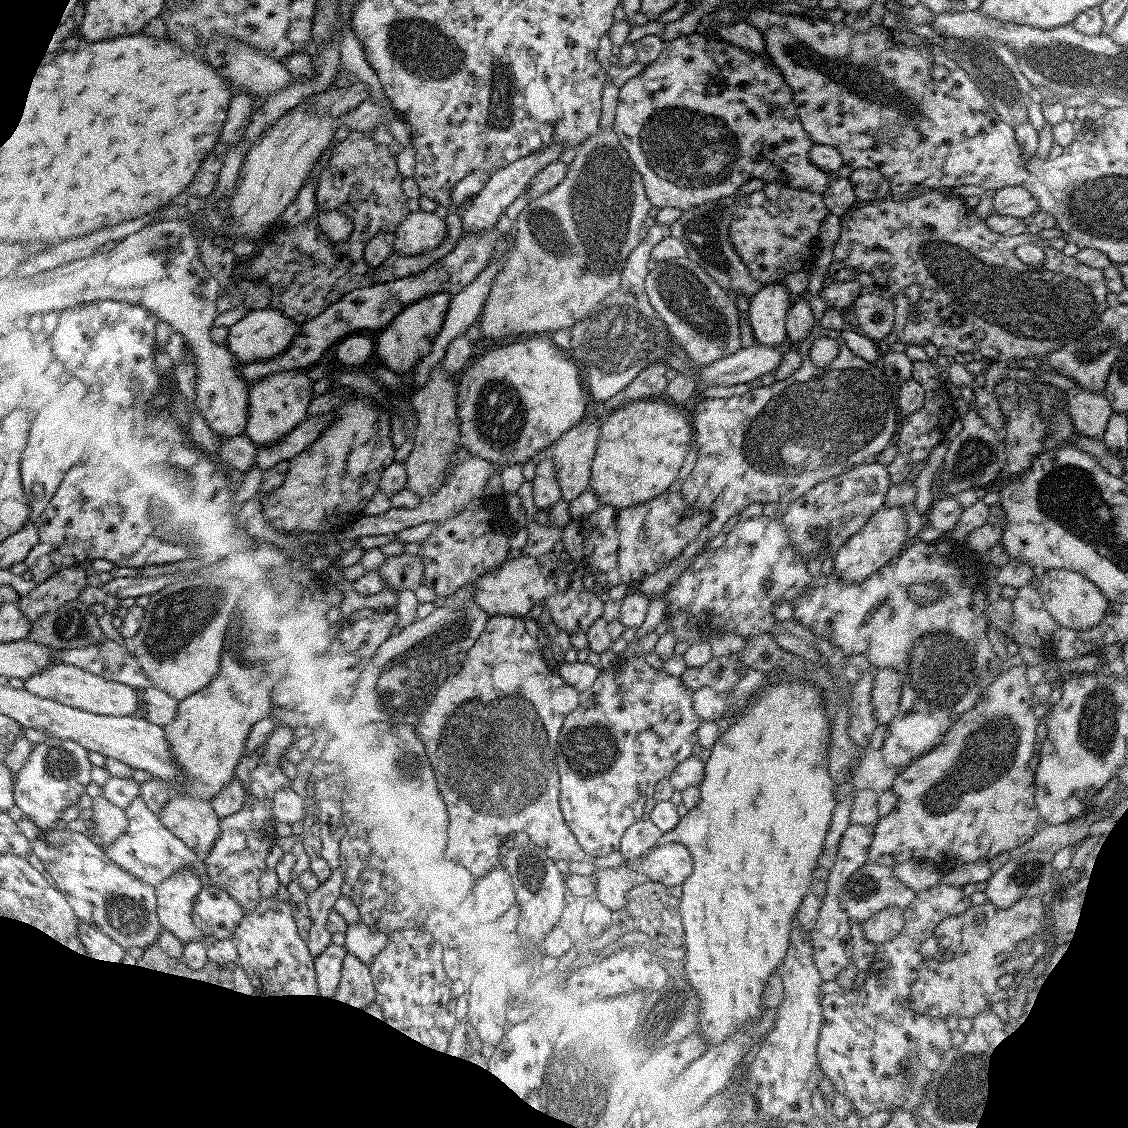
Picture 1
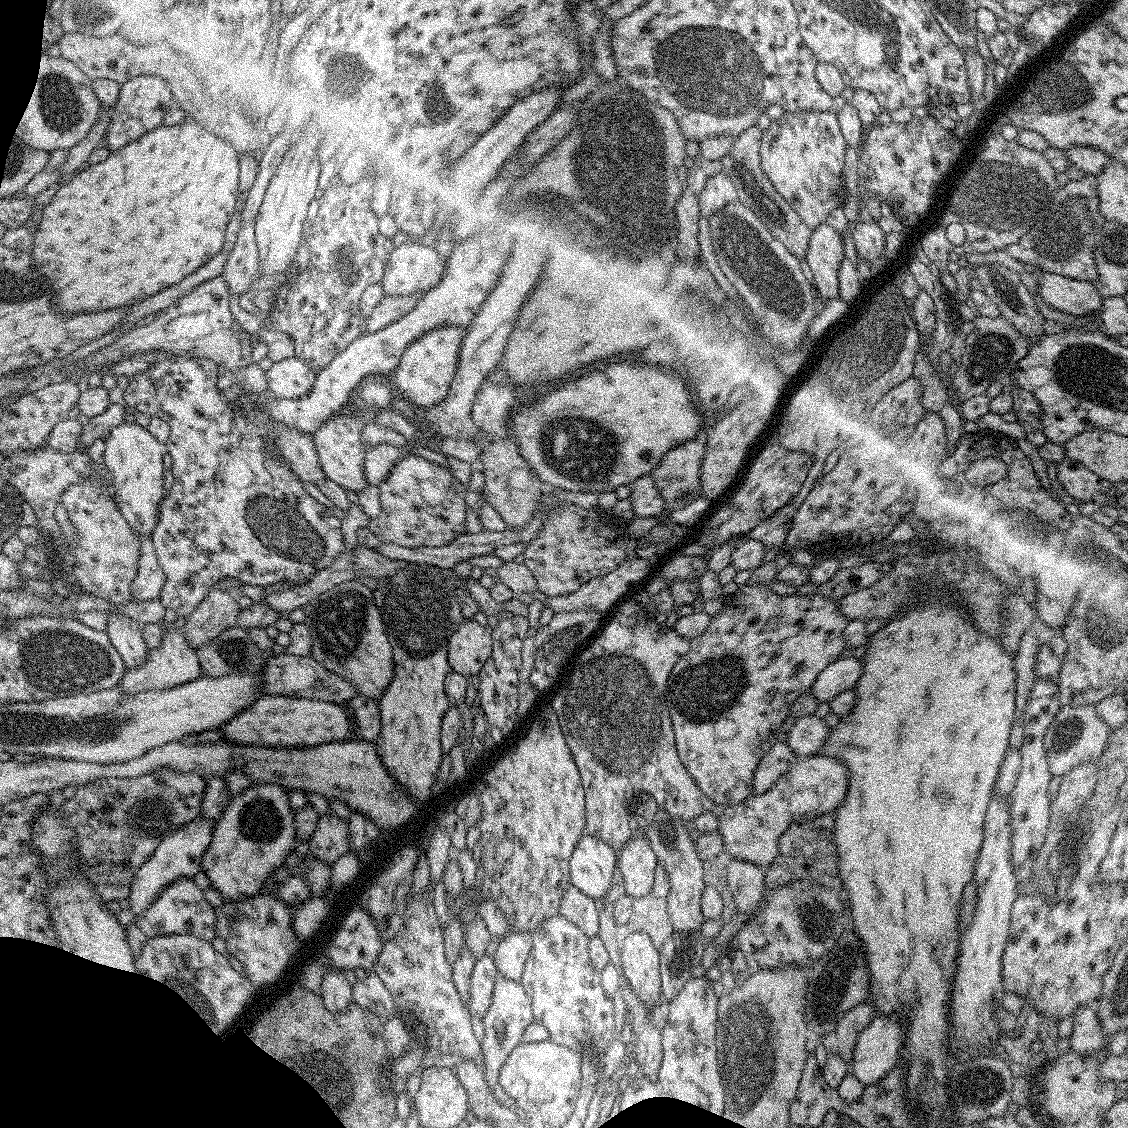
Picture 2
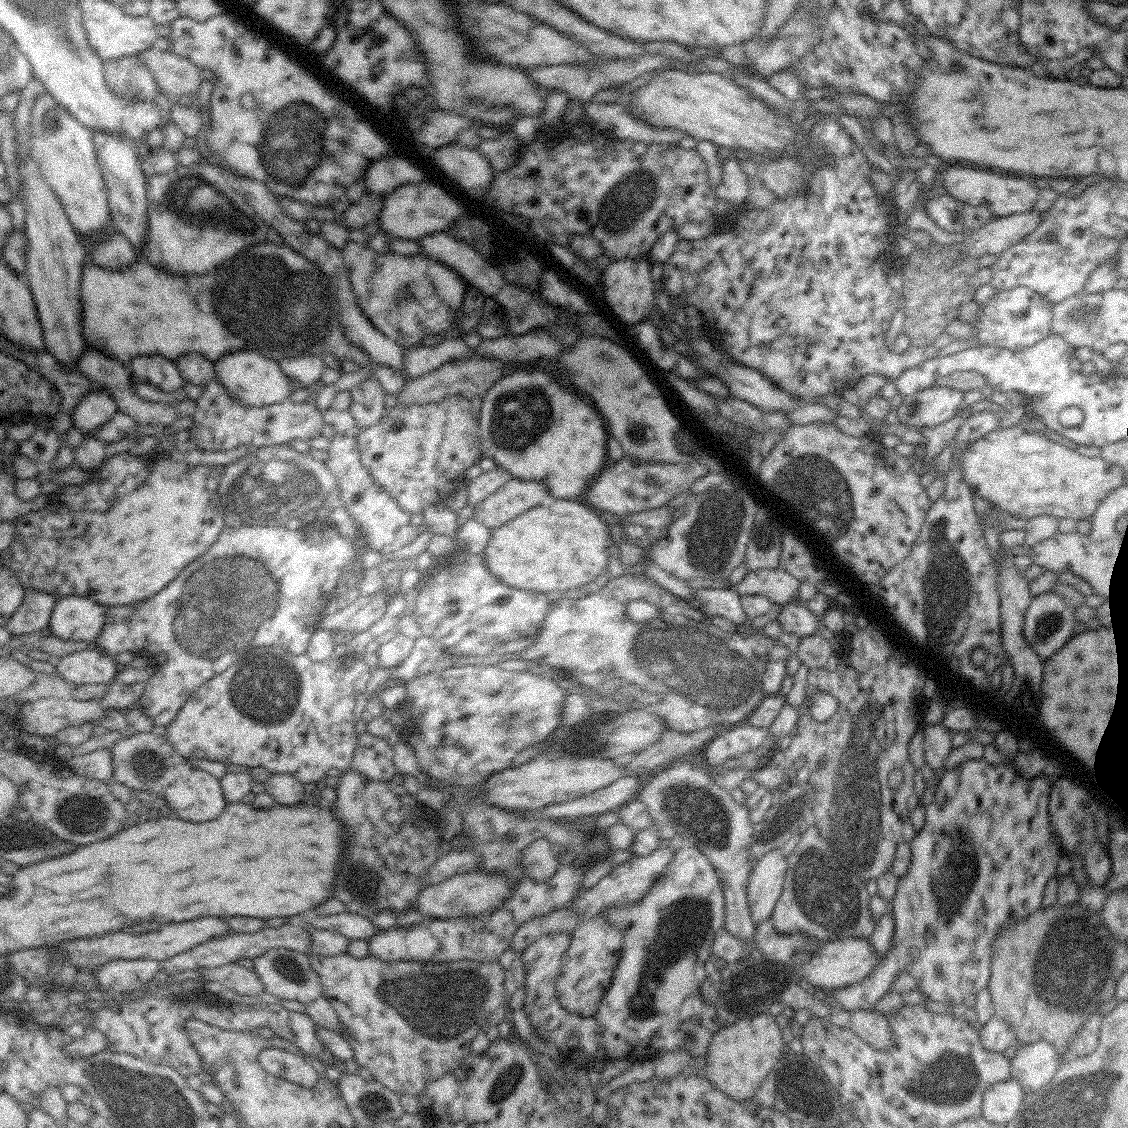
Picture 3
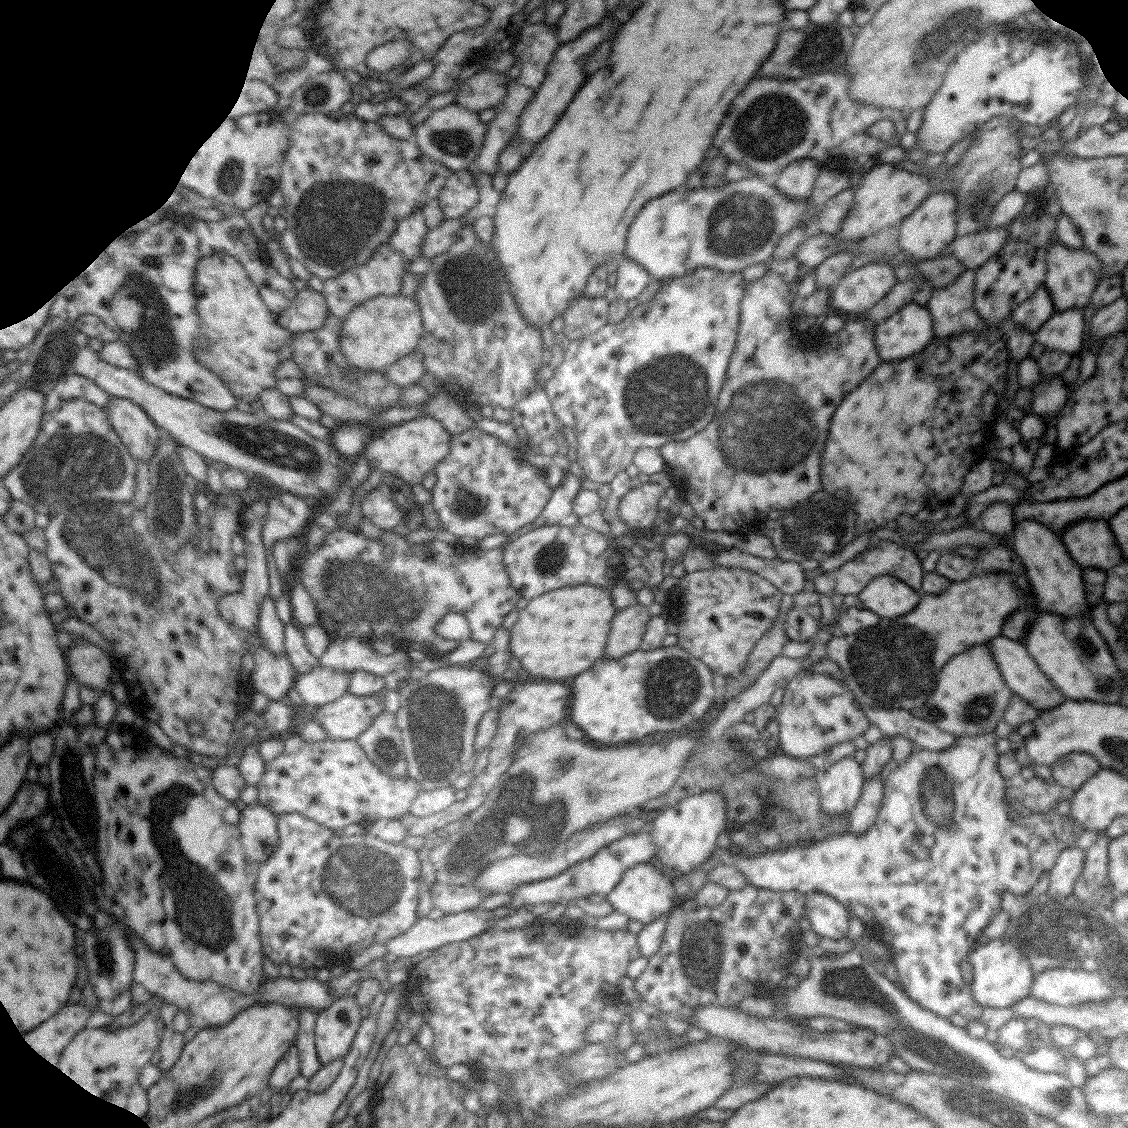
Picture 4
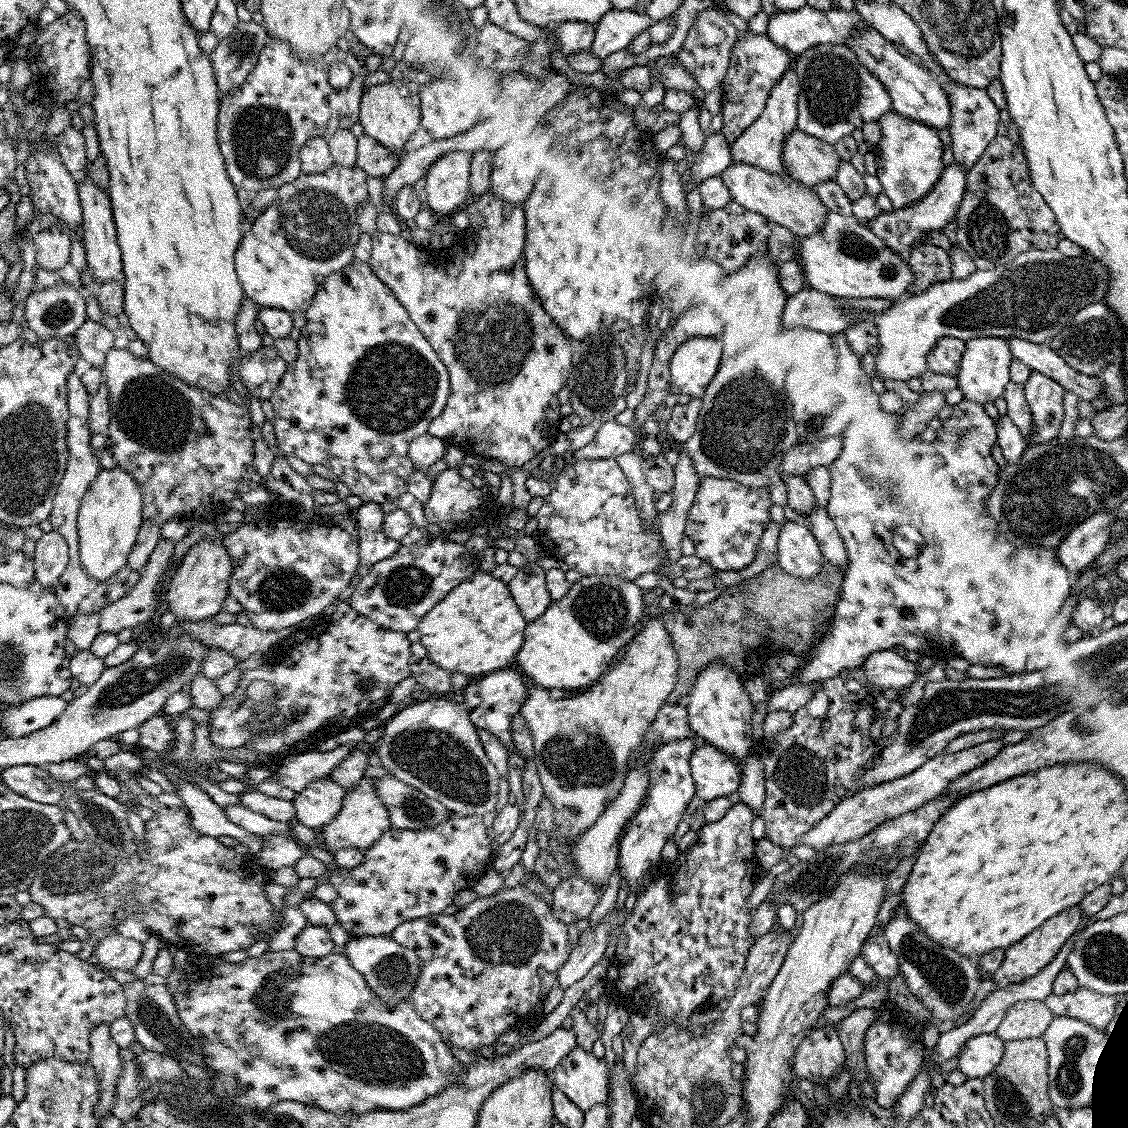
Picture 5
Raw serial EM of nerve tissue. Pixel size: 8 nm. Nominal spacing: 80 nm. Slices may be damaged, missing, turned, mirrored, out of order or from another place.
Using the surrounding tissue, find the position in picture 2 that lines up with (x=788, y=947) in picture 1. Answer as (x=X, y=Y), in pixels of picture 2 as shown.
(x=976, y=847)

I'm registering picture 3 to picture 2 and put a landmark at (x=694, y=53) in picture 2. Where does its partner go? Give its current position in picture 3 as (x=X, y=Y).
(x=819, y=477)

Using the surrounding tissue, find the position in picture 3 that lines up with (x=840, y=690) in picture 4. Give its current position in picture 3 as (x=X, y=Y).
(x=365, y=309)

